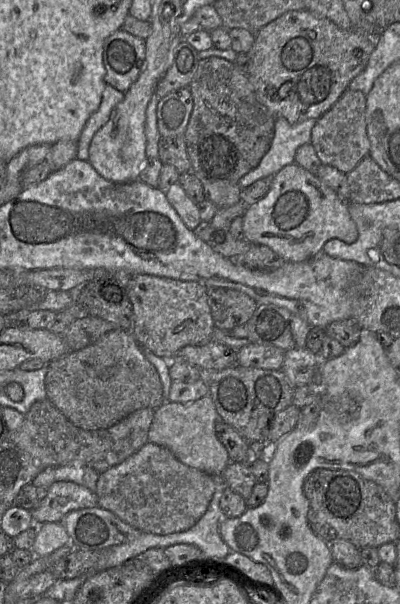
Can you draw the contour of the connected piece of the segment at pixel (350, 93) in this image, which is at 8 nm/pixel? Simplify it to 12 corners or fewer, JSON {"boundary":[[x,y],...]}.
{"boundary":[[347,89],[317,120],[322,164],[347,174],[370,154],[363,92]]}

